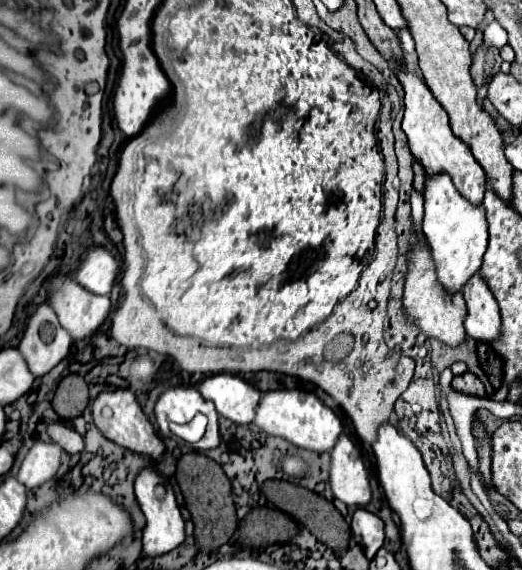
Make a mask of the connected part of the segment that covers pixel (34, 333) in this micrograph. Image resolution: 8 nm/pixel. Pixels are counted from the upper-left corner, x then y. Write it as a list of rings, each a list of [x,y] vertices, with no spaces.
[[[37,305],[19,341],[19,351],[23,353],[31,373],[35,377],[49,373],[69,353],[69,347],[71,335],[59,325],[51,305]]]

